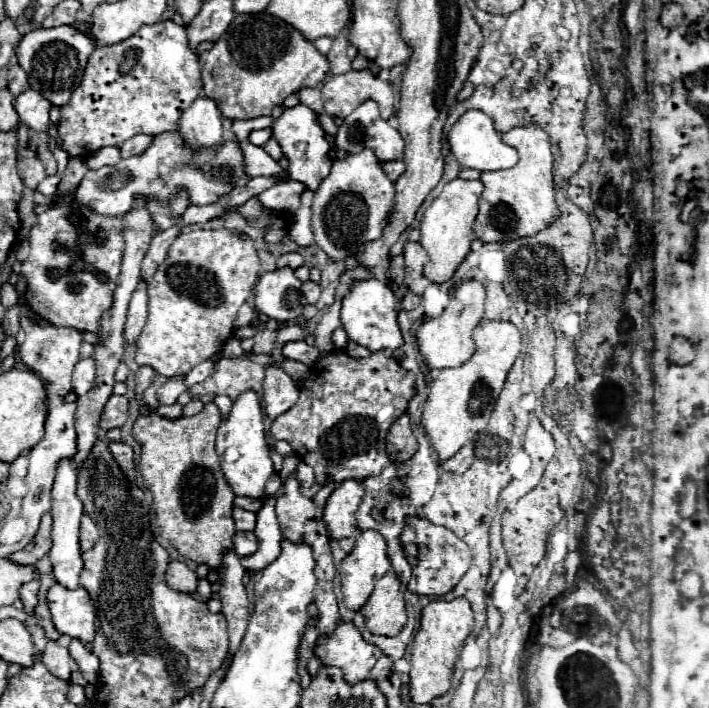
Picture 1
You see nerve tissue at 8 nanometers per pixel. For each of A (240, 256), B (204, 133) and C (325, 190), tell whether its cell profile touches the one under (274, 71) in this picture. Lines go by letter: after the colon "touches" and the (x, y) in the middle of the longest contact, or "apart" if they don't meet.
A: apart
B: touches (215, 104)
C: apart

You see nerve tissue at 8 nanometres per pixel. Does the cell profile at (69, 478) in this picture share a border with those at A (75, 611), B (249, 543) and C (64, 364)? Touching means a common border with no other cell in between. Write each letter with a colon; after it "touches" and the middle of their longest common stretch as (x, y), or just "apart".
A: touches (66, 586)
B: apart
C: apart

